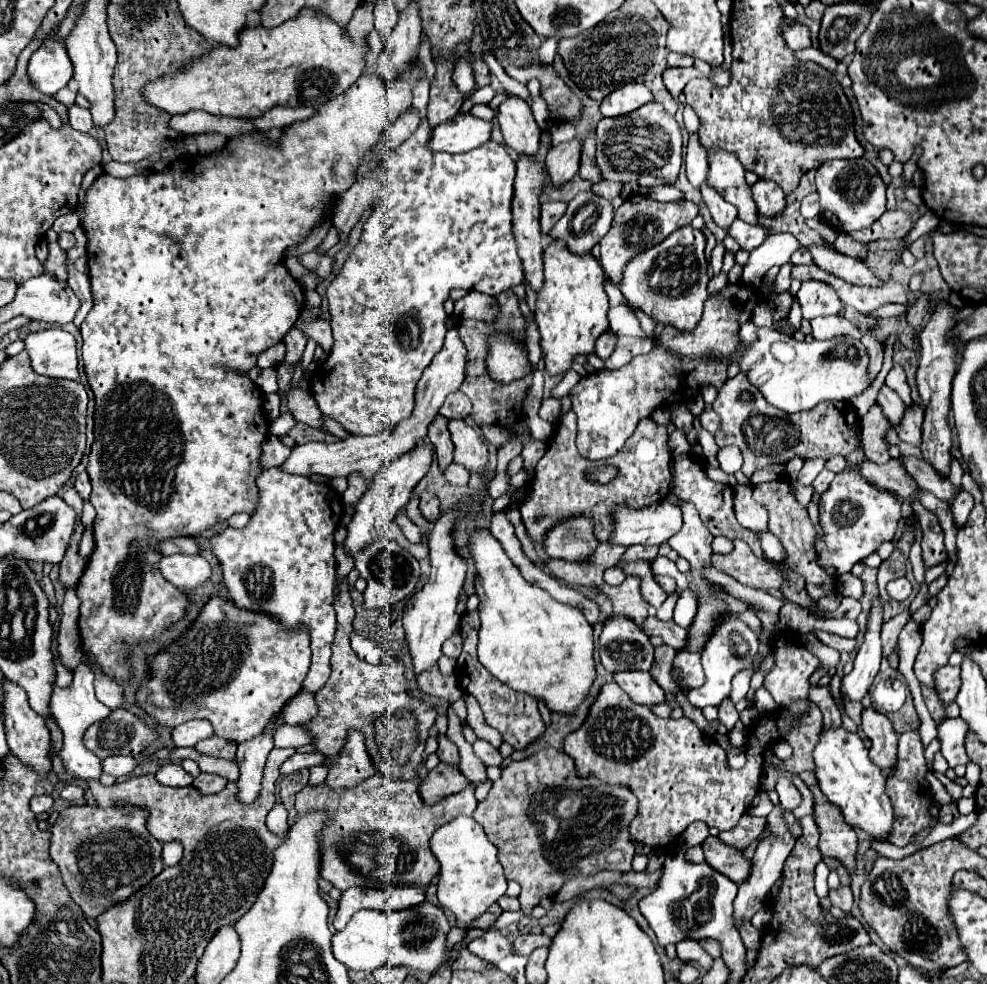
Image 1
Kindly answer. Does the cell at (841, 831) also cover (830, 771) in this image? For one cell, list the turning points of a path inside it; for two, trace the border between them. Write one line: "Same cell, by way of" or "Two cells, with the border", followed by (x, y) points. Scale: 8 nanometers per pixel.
Two cells, with the border (814, 772), (816, 774), (816, 781), (819, 783), (823, 794), (840, 808), (844, 821), (854, 829)

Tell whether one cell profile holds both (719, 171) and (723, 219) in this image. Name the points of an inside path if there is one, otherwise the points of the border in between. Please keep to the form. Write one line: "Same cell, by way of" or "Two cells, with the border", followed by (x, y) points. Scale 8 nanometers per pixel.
Two cells, with the border (706, 183), (711, 185), (716, 191), (719, 191), (719, 194), (727, 202), (736, 206), (738, 219)

